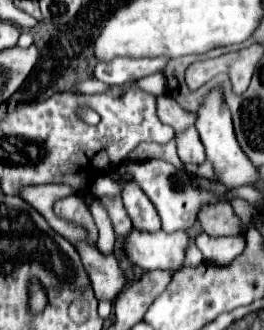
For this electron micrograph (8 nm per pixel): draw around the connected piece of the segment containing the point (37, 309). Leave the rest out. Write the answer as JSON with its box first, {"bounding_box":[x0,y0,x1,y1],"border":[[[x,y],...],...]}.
{"bounding_box":[31,278,47,314],"border":[[[31,278],[31,312],[41,314],[41,310],[47,306],[47,294],[43,294],[43,286]]]}

